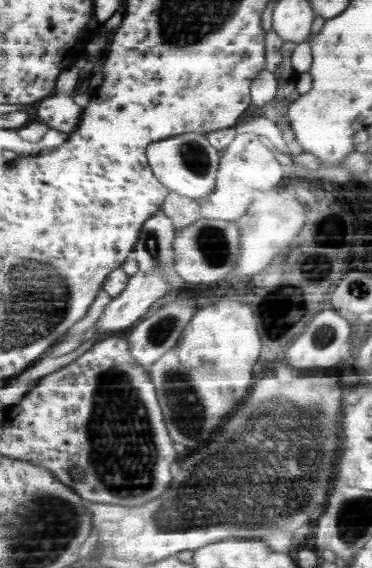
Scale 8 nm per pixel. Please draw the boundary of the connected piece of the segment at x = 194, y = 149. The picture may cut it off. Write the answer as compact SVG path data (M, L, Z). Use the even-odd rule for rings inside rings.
M205 132L164 138L149 148L148 155L150 167L154 169L156 177L171 192L178 191L180 195L186 195L190 199L204 199L214 194L219 186L219 171L223 157Z

